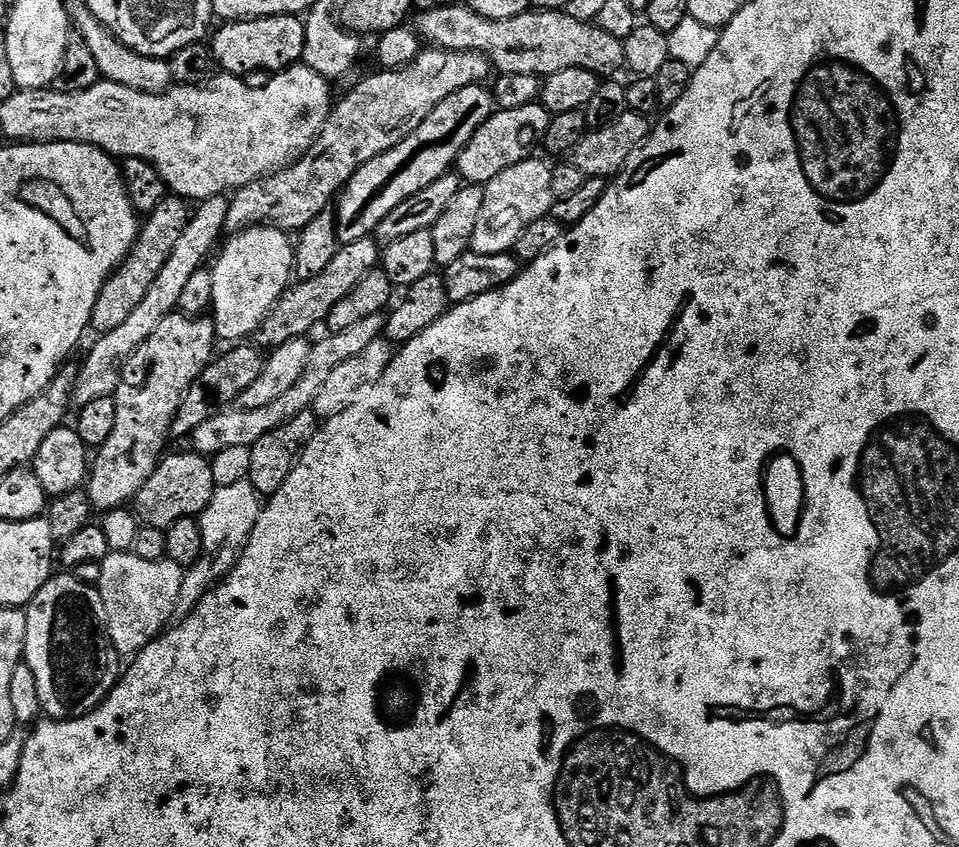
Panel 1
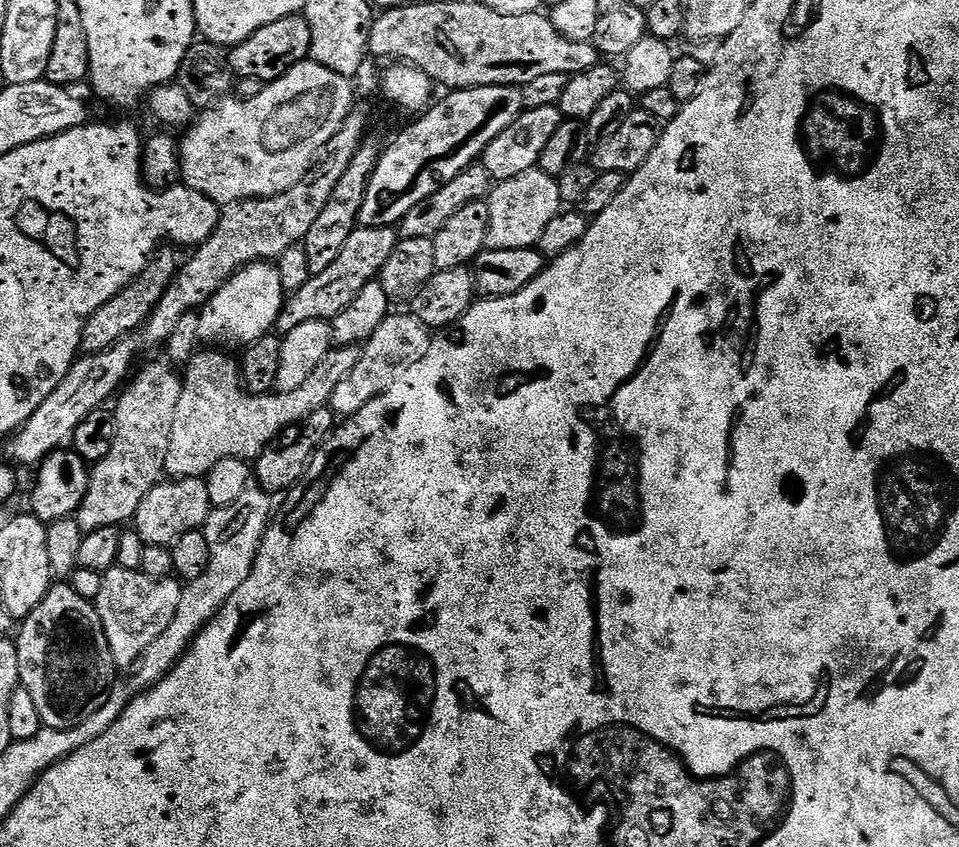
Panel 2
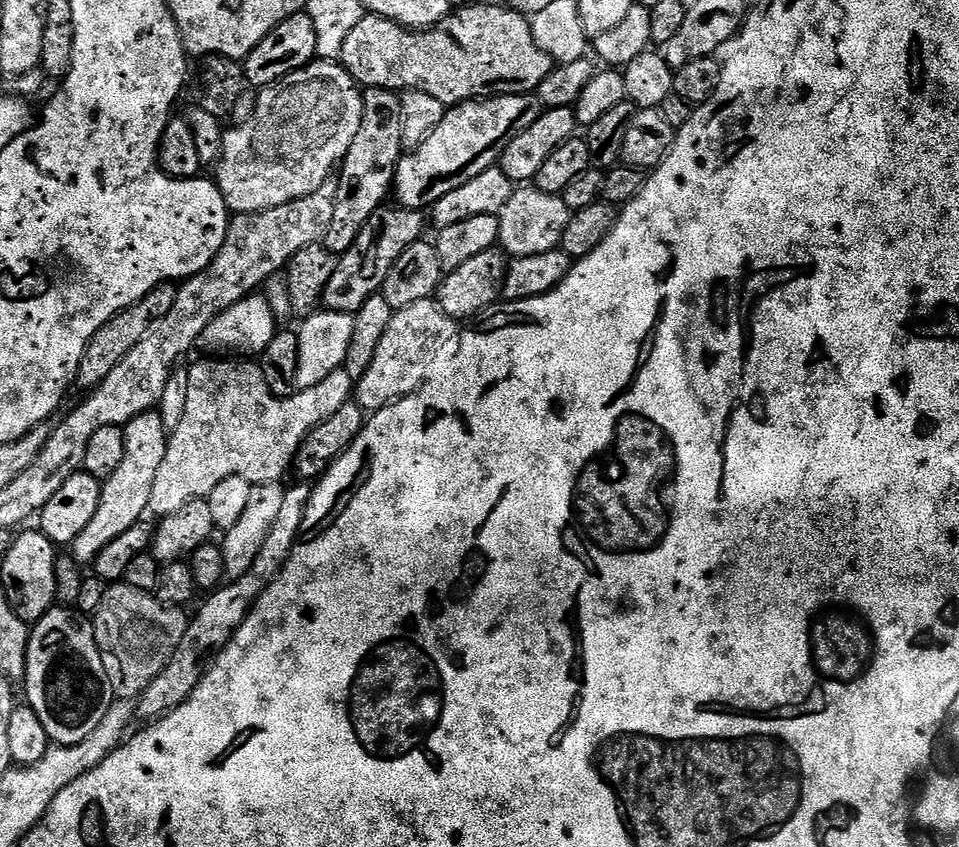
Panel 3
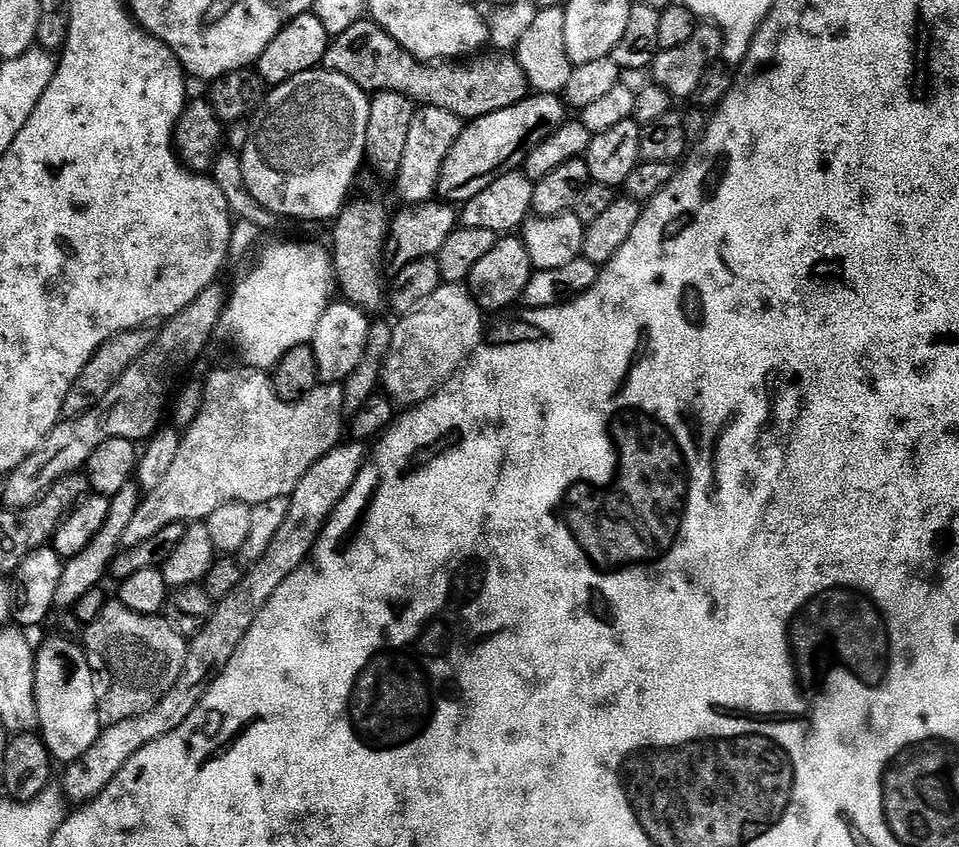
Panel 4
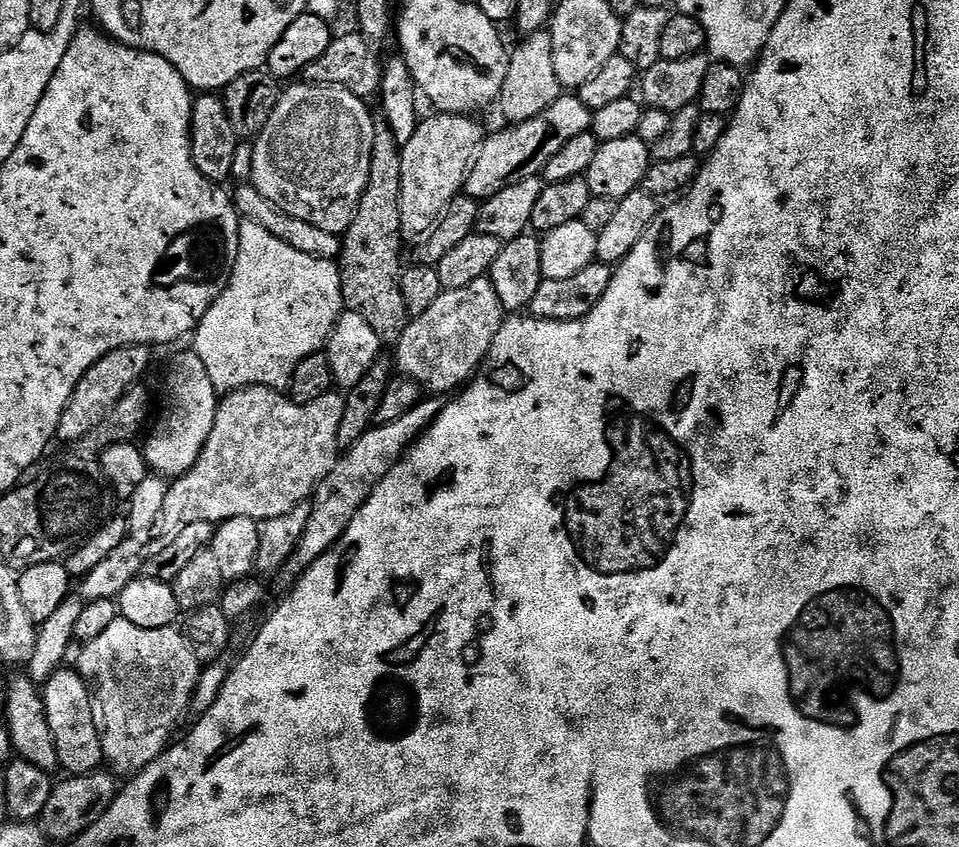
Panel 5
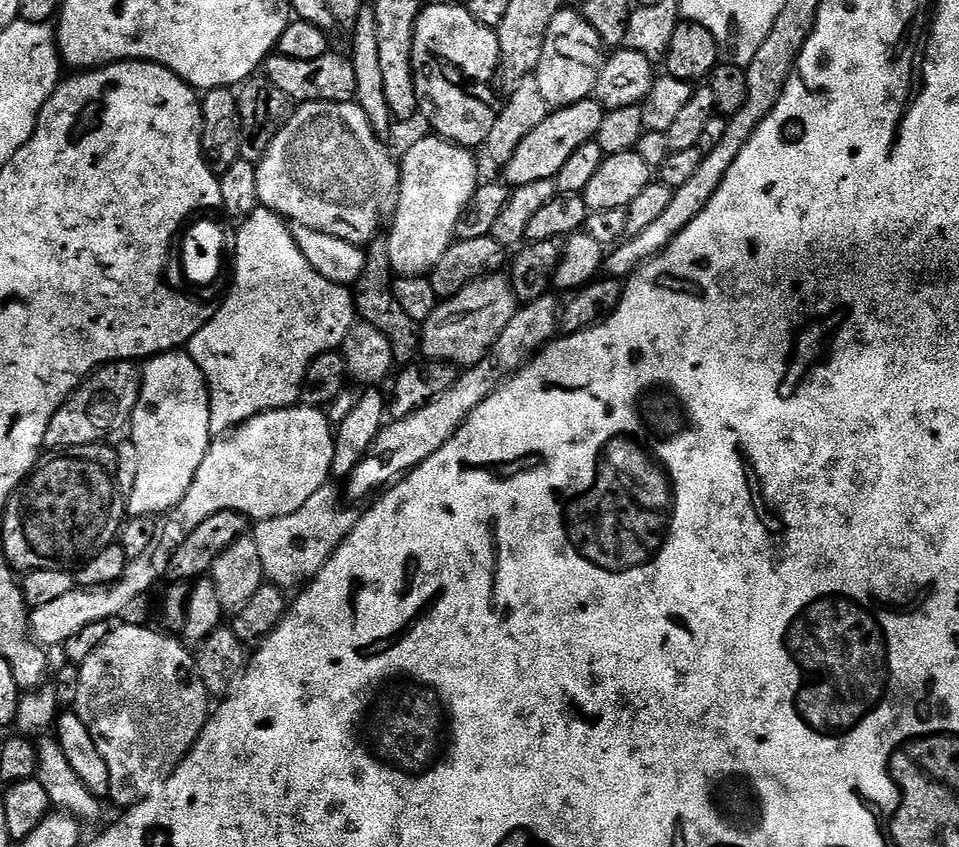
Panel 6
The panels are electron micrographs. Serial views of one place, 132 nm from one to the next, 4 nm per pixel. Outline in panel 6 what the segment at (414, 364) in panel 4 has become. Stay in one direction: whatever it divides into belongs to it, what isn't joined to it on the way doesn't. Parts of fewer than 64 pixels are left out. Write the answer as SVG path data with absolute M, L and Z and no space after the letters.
M497 274L476 280L449 300L437 303L434 314L422 325L420 351L427 359L441 360L456 365L457 369L472 368L492 348L506 322L516 313L518 301L512 293L512 282L507 275Z

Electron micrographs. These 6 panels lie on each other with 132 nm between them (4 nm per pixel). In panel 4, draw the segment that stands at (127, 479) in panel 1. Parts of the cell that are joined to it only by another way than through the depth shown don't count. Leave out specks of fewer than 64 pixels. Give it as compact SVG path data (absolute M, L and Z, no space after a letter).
M129 483L118 490L116 496L108 502L106 520L102 522L102 528L94 534L94 538L77 556L69 556L64 560L62 578L58 582L58 594L56 595L55 607L57 609L71 609L88 590L101 587L103 576L109 575L112 560L120 551L124 543L126 526L134 519L142 499L142 492L135 483Z

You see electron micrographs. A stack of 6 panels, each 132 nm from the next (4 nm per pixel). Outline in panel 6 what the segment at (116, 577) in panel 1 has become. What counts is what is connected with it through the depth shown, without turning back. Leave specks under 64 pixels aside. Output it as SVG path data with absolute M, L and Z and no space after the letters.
M121 623L117 627L113 627L102 644L85 661L79 664L81 673L74 711L86 726L86 730L90 730L90 734L94 738L94 746L98 746L98 754L102 754L102 758L106 758L106 770L110 770L110 790L108 791L110 800L113 800L120 807L120 810L127 810L135 806L139 800L145 800L158 787L160 781L184 761L185 754L194 746L194 742L200 737L200 732L204 729L204 723L208 721L210 697L196 669L195 655L175 635L165 634L166 636L163 636L162 633L155 632L152 626L145 625Z

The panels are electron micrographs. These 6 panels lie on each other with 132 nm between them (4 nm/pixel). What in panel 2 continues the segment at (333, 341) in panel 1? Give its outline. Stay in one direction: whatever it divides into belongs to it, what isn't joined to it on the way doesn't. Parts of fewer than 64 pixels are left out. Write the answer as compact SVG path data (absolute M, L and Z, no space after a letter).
M333 347L318 364L318 370L314 370L314 374L306 378L298 390L275 394L253 394L241 387L237 361L235 364L228 357L231 355L223 351L208 350L205 356L193 356L182 372L184 390L178 400L178 414L174 414L170 450L164 463L165 473L172 478L204 478L211 468L226 458L255 461L277 436L331 401L338 382L342 382L342 378L358 366L360 354L359 347Z

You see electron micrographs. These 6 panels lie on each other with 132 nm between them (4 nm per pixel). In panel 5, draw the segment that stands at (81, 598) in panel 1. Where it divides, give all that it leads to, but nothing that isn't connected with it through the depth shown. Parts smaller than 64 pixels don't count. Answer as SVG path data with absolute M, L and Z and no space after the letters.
M61 667L43 684L42 695L50 734L54 734L54 746L58 750L59 767L73 776L97 771L105 763L105 758L98 730L92 721L92 698L84 677L71 667Z

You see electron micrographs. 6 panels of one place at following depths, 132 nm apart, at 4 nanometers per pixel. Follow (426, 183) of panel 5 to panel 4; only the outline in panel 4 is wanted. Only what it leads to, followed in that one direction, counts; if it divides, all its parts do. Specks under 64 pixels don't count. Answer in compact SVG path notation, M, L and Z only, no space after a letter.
M420 106L413 111L410 134L406 137L406 150L402 154L400 175L394 181L394 187L400 191L405 205L422 204L433 199L440 166L450 152L450 146L460 136L461 127L460 117L450 114L450 110Z

